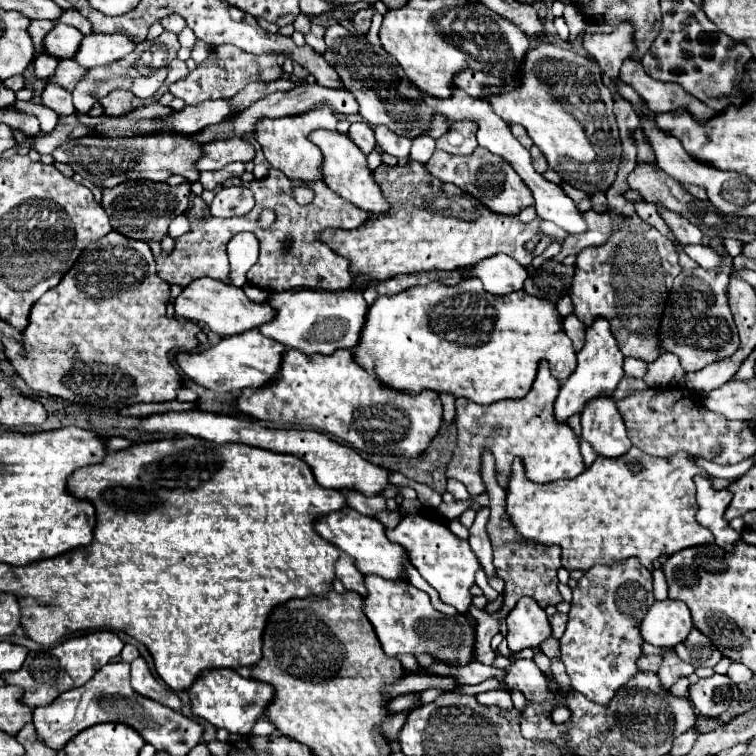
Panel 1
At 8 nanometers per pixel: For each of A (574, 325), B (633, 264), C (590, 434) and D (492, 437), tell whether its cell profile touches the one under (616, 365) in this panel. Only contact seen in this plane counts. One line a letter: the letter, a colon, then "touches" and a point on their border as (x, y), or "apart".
A: touches (584, 341)
B: touches (611, 333)
C: touches (594, 398)
D: touches (554, 405)

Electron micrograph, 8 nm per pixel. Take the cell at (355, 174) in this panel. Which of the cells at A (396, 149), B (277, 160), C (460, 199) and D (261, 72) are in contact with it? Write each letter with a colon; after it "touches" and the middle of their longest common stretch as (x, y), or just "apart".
A: apart
B: touches (318, 147)
C: touches (384, 195)
D: apart

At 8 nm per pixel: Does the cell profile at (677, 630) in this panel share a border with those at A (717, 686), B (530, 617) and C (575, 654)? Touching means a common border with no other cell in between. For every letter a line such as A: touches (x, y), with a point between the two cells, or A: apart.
A: apart
B: apart
C: touches (642, 620)

